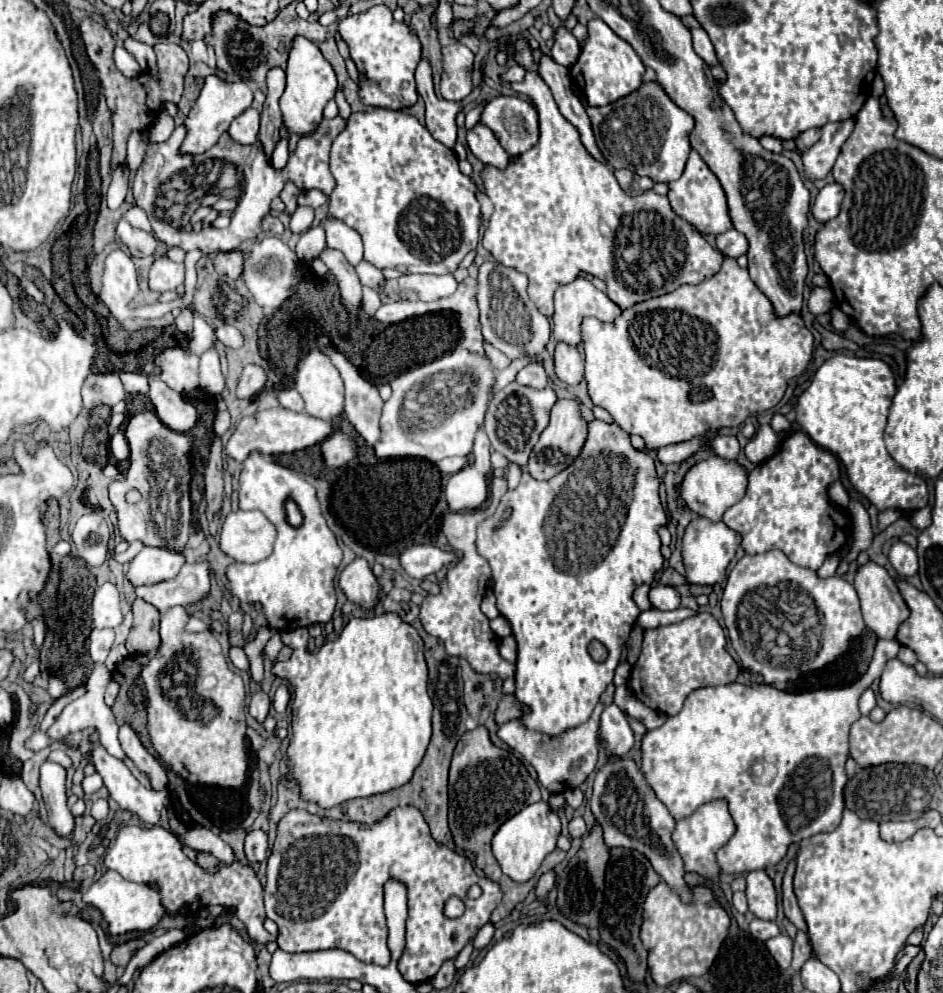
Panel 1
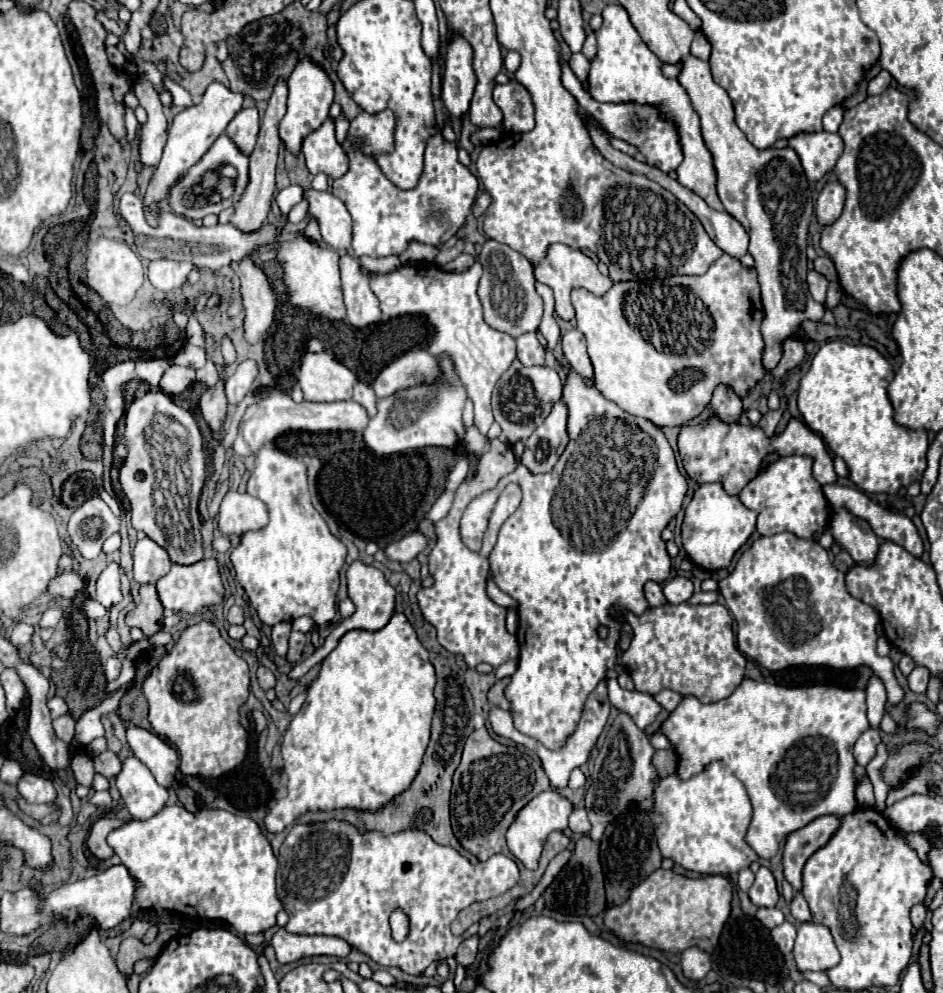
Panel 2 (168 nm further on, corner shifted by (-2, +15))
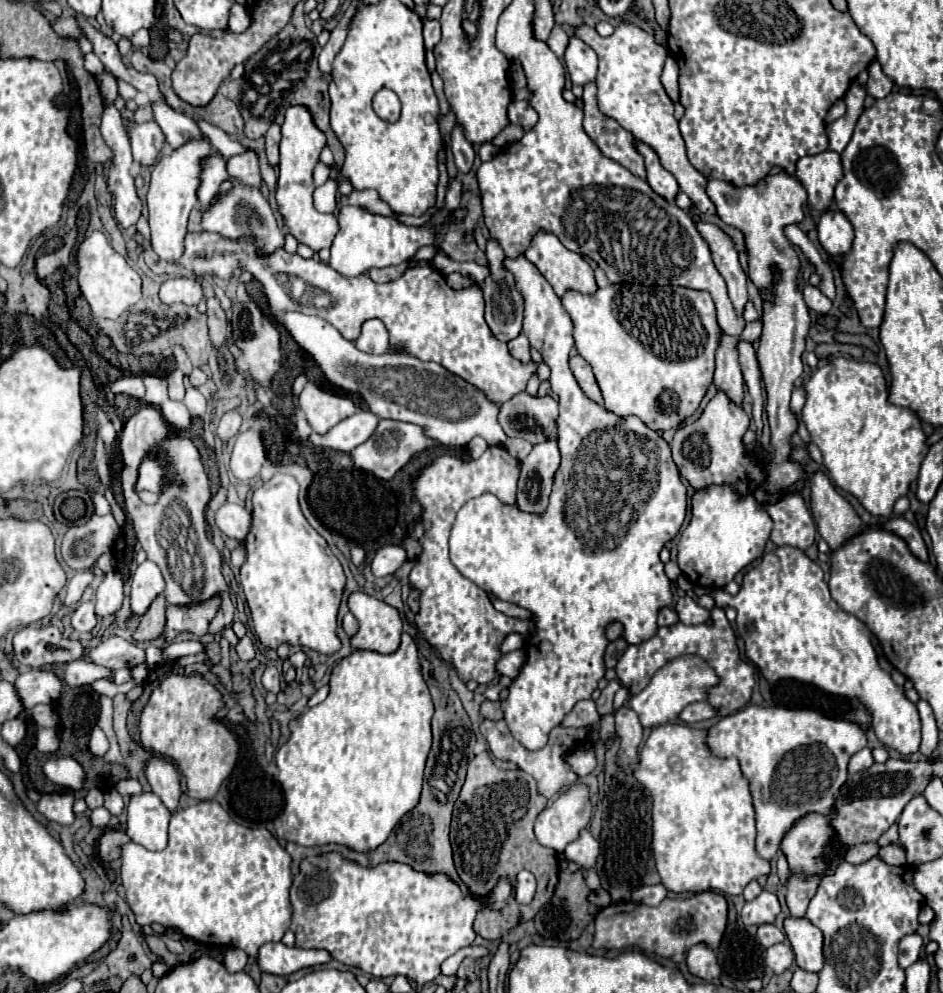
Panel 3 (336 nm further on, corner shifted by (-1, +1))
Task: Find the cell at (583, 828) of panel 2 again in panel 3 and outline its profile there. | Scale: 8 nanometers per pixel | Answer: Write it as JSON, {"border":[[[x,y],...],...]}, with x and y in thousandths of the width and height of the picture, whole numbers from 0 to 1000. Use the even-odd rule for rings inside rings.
{"border":[[[618,835],[618,841],[614,841],[614,845],[610,845],[610,849],[603,849],[599,855],[599,863],[612,869],[618,877],[631,873],[633,861],[635,861],[635,849],[629,845],[629,841],[622,835]]]}

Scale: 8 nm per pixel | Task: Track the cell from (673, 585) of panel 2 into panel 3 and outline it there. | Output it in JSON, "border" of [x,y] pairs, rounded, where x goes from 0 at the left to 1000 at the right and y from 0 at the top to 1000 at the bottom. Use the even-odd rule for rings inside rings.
{"border":[[[722,601],[718,605],[718,619],[720,625],[726,629],[741,629],[752,623],[752,615],[741,611],[733,601]]]}

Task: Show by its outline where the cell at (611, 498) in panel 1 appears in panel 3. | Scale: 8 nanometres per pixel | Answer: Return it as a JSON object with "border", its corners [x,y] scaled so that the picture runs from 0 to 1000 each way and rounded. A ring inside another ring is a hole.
{"border":[[[552,255],[548,257],[546,261],[544,259],[536,259],[533,261],[533,269],[546,277],[546,287],[548,287],[548,293],[552,295],[555,299],[555,307],[557,307],[557,313],[555,313],[555,335],[561,339],[561,345],[563,349],[567,349],[574,358],[576,358],[576,364],[582,368],[584,372],[584,392],[586,396],[591,398],[593,402],[593,422],[591,422],[591,428],[593,428],[593,454],[595,454],[595,470],[593,474],[589,476],[589,486],[586,486],[586,494],[584,494],[584,501],[582,501],[582,511],[578,515],[578,519],[559,519],[555,515],[546,511],[538,511],[533,507],[529,507],[529,503],[525,503],[525,498],[510,498],[510,501],[504,501],[499,505],[495,505],[487,517],[485,517],[485,523],[480,527],[480,533],[478,533],[478,541],[476,541],[476,553],[478,553],[478,565],[480,569],[487,573],[489,579],[493,579],[495,583],[499,583],[504,589],[508,589],[512,595],[533,603],[533,605],[542,605],[550,611],[557,611],[565,617],[569,629],[567,629],[567,637],[557,646],[557,656],[559,656],[559,668],[557,672],[552,674],[550,682],[542,688],[540,692],[540,700],[538,704],[531,706],[531,714],[536,718],[536,726],[540,730],[540,736],[546,740],[546,744],[550,744],[559,754],[574,754],[580,750],[580,740],[586,732],[591,732],[595,728],[595,724],[608,714],[608,710],[614,706],[614,704],[625,704],[627,698],[633,694],[633,688],[635,684],[642,680],[642,670],[639,670],[639,658],[642,658],[642,652],[644,652],[644,641],[642,641],[642,631],[650,625],[659,627],[663,635],[667,635],[667,644],[690,644],[697,635],[697,619],[699,619],[699,613],[701,611],[707,611],[712,609],[714,605],[714,599],[712,599],[712,587],[703,575],[703,567],[699,563],[699,555],[703,553],[703,549],[707,545],[712,545],[722,529],[724,529],[724,523],[726,523],[726,515],[729,515],[729,501],[726,501],[726,488],[722,486],[722,478],[720,478],[720,472],[716,470],[714,462],[712,462],[712,452],[709,452],[709,446],[692,432],[688,432],[680,422],[676,420],[656,420],[648,414],[644,414],[642,410],[633,408],[631,404],[622,402],[622,398],[618,398],[616,390],[612,388],[606,372],[603,372],[603,355],[608,351],[608,325],[606,325],[606,319],[597,313],[597,307],[595,307],[595,301],[589,297],[586,289],[580,285],[580,281],[576,281],[576,277],[572,275],[572,271],[559,263],[559,259]]]}

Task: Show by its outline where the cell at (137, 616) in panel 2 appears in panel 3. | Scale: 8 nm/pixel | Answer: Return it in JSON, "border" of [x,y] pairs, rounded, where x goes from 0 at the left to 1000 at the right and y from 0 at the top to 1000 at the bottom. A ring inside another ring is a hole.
{"border":[[[169,599],[160,607],[156,619],[152,619],[145,635],[141,637],[143,646],[162,646],[162,644],[169,644],[173,639],[173,633],[175,633],[175,611],[177,611],[177,607],[175,607],[173,599]]]}

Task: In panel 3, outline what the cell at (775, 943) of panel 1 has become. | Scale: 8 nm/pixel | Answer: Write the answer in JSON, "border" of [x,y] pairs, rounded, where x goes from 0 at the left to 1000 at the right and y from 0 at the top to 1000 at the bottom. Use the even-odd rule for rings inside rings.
{"border":[[[830,948],[830,950],[824,950],[815,956],[811,956],[811,972],[822,980],[822,982],[828,982],[830,978],[835,978],[843,968],[843,960],[837,952],[837,948]]]}

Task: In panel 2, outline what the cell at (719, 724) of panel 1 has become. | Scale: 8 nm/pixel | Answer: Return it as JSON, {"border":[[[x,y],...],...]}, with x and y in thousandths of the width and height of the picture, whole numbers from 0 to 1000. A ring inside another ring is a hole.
{"border":[[[787,684],[774,702],[759,708],[742,708],[736,700],[725,700],[721,710],[710,716],[706,726],[700,730],[700,738],[715,750],[719,760],[717,780],[721,784],[732,784],[744,778],[755,766],[772,766],[778,770],[778,780],[791,793],[800,815],[789,845],[804,863],[819,865],[834,841],[850,835],[865,823],[897,821],[910,813],[906,803],[908,766],[903,752],[910,740],[920,734],[916,704],[916,694],[893,694],[887,690],[831,692]]]}

